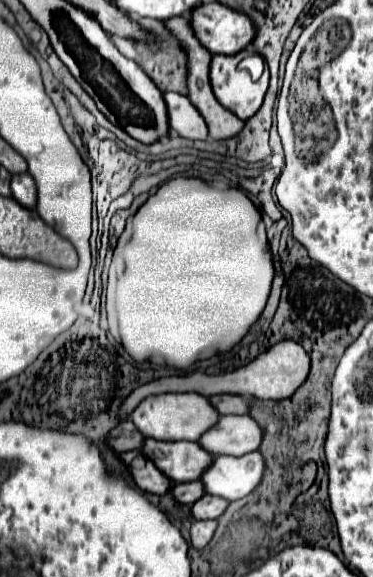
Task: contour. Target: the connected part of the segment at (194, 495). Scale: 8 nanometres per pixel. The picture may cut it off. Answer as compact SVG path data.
M198 480L186 482L186 484L174 484L170 488L170 494L180 504L194 504L200 496L204 496L204 486Z

